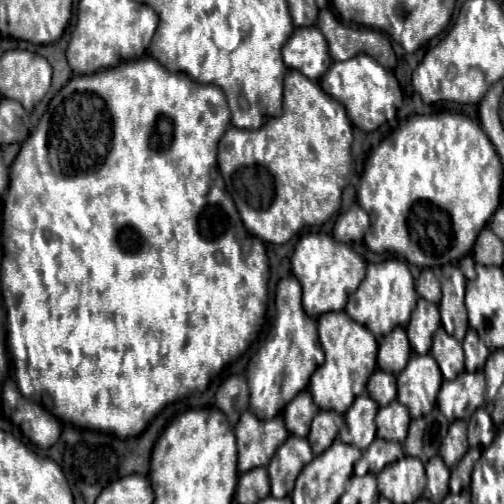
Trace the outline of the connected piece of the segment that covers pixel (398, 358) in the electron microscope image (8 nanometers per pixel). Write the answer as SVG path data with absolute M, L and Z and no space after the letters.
M395 328L395 332L389 332L381 340L377 366L385 372L399 374L405 368L409 356L411 356L411 346L407 340L407 332L405 328Z

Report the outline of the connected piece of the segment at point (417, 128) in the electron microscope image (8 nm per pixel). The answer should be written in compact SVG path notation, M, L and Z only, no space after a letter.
M459 113L414 115L393 134L388 134L367 158L357 190L359 206L371 216L365 244L373 252L393 252L409 264L435 268L457 262L469 254L477 234L487 226L501 204L503 166L499 154L478 120Z

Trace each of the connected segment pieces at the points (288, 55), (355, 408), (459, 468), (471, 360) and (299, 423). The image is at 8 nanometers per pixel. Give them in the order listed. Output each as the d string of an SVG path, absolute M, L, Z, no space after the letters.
M317 26L295 28L283 46L283 62L287 68L303 72L309 80L319 80L331 66L327 40Z
M367 394L357 396L351 408L345 412L345 426L340 431L339 438L365 452L373 438L376 438L375 416L378 410L375 400L371 400Z
M467 452L467 456L451 470L451 492L453 494L459 494L469 488L469 478L471 478L475 454L479 454L479 452Z
M475 330L467 332L463 340L463 350L465 350L465 370L467 372L483 370L483 364L487 362L487 356L489 356L489 348L481 342Z
M307 390L299 392L287 406L285 406L285 426L295 436L307 436L313 416L319 412L319 406L311 400Z

